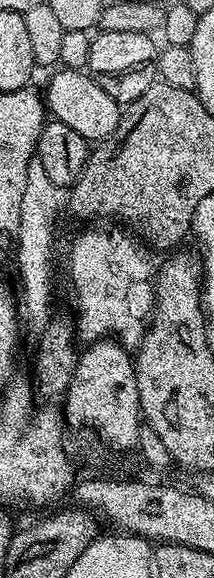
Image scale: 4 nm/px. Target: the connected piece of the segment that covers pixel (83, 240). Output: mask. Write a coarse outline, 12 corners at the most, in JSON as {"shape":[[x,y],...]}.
{"shape":[[88,225],[68,247],[81,344],[140,345],[156,302],[135,234]]}

